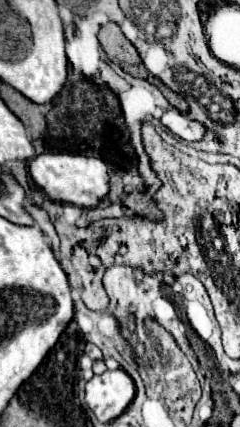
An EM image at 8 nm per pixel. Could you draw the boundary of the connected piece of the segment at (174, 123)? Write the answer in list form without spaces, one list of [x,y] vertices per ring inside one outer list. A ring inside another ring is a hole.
[[[170,109],[160,117],[162,125],[168,129],[176,129],[180,133],[198,133],[198,139],[204,139],[206,135],[206,127],[194,119],[188,119],[186,115],[182,115],[178,109]]]

